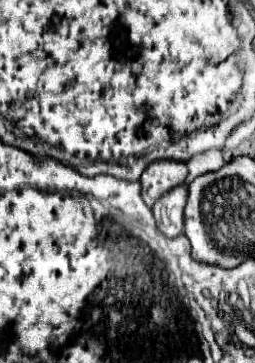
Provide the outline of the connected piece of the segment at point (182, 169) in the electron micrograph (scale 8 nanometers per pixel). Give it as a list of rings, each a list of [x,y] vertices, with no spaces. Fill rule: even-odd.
[[[156,160],[152,162],[144,174],[140,176],[142,198],[148,206],[152,206],[164,192],[182,184],[186,180],[186,164],[172,160]]]

